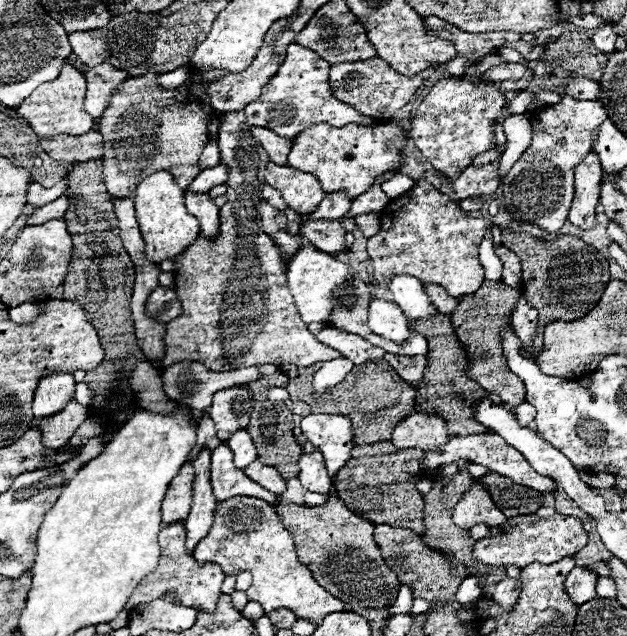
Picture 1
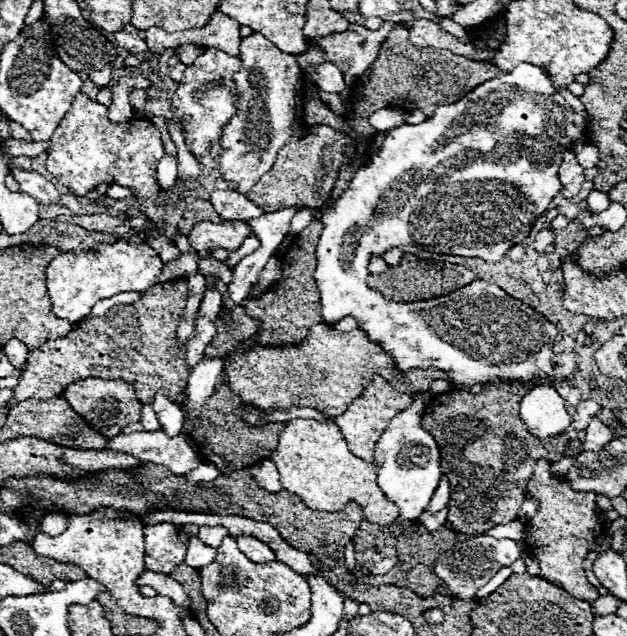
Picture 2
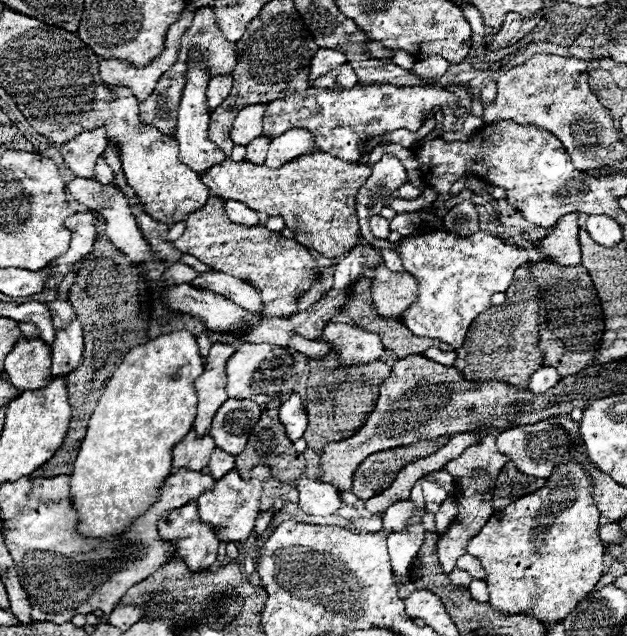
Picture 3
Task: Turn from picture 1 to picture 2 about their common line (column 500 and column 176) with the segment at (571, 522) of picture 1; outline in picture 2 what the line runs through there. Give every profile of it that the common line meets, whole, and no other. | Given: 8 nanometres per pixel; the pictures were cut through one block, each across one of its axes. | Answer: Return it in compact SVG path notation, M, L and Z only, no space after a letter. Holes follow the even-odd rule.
M160 522L144 528L144 540L146 568L160 574L170 574L176 566L184 562L190 536L182 530L182 526Z

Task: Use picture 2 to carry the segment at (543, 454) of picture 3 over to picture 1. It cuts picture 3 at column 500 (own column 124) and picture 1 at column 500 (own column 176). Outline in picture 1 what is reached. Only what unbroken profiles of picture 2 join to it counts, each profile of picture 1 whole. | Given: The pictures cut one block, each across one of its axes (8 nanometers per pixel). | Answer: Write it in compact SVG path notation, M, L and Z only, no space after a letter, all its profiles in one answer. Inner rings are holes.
M474 434L474 436L460 436L460 438L452 438L446 446L442 446L442 450L426 450L424 452L424 460L422 460L422 470L424 474L430 474L434 472L438 466L442 464L450 464L450 462L458 462L460 458L464 460L470 460L474 464L480 464L480 466L486 466L506 478L510 478L512 482L518 482L522 486L528 486L532 490L538 490L538 492L554 492L556 488L556 482L548 476L542 476L538 474L528 462L526 458L516 450L512 448L510 444L506 444L506 440L498 434Z

